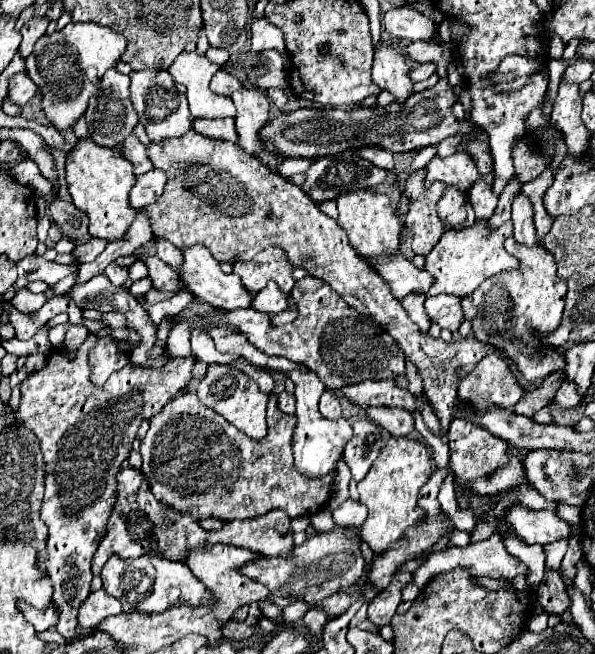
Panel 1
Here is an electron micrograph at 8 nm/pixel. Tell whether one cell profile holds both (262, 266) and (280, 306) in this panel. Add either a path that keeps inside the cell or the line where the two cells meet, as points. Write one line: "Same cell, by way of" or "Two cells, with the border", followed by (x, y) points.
Two cells, with the border (253, 295), (256, 292), (260, 292), (269, 283), (276, 283), (282, 292), (289, 295)

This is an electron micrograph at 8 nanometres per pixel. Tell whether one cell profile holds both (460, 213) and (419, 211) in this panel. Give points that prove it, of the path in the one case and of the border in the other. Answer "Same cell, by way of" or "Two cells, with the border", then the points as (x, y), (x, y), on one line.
Two cells, with the border (446, 185), (446, 191), (443, 193), (443, 196), (442, 198), (440, 198), (440, 201), (437, 205), (437, 213), (439, 219), (446, 225), (446, 228)

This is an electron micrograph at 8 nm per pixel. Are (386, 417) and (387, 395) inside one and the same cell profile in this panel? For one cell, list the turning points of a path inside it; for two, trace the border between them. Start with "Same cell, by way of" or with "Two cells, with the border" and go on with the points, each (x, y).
Two cells, with the border (366, 411), (368, 408), (371, 407), (396, 407), (405, 408), (407, 411), (413, 413)

